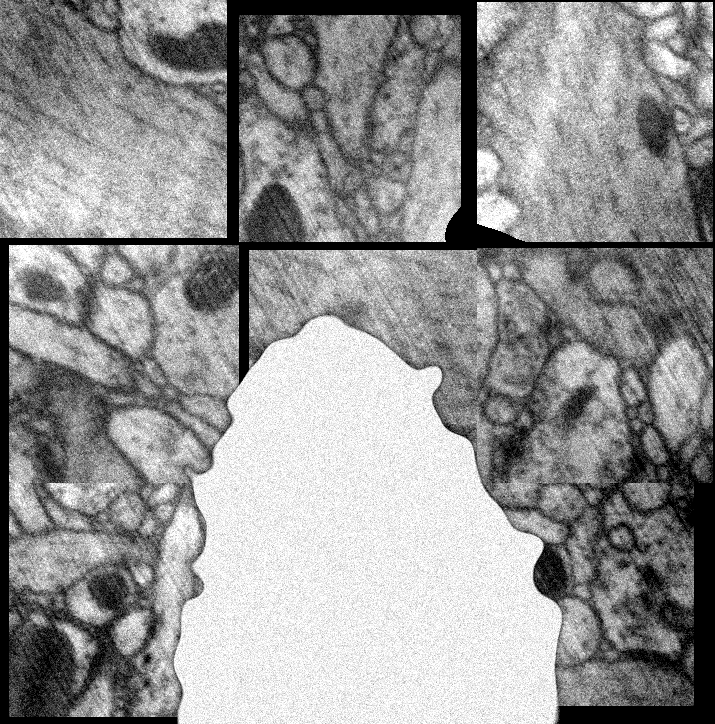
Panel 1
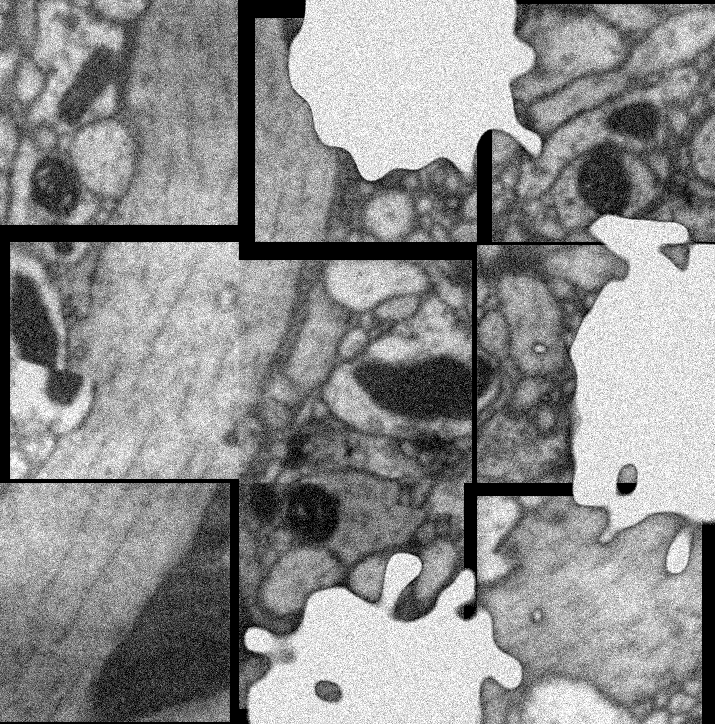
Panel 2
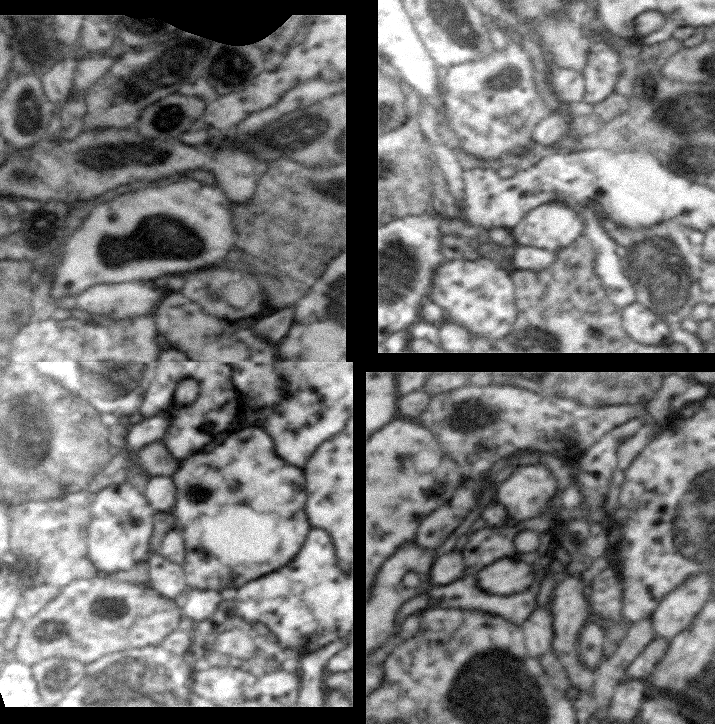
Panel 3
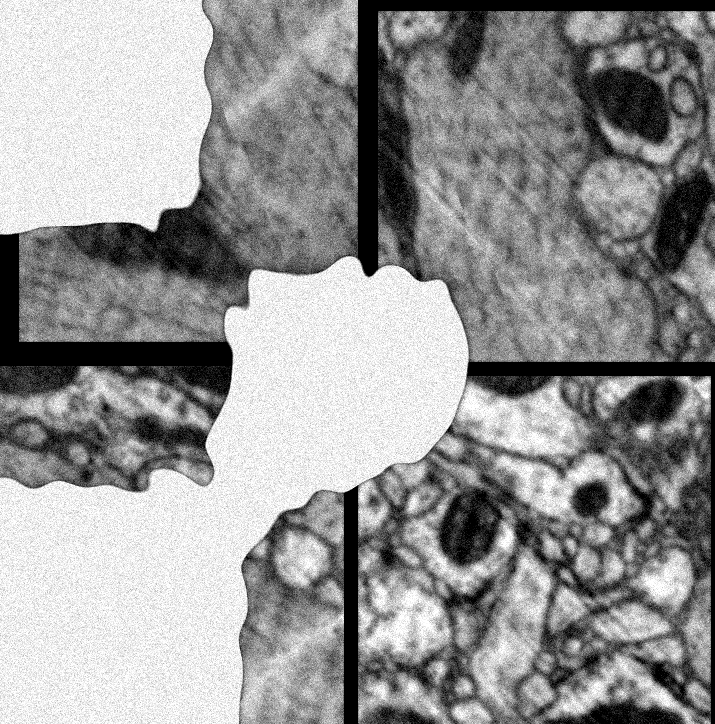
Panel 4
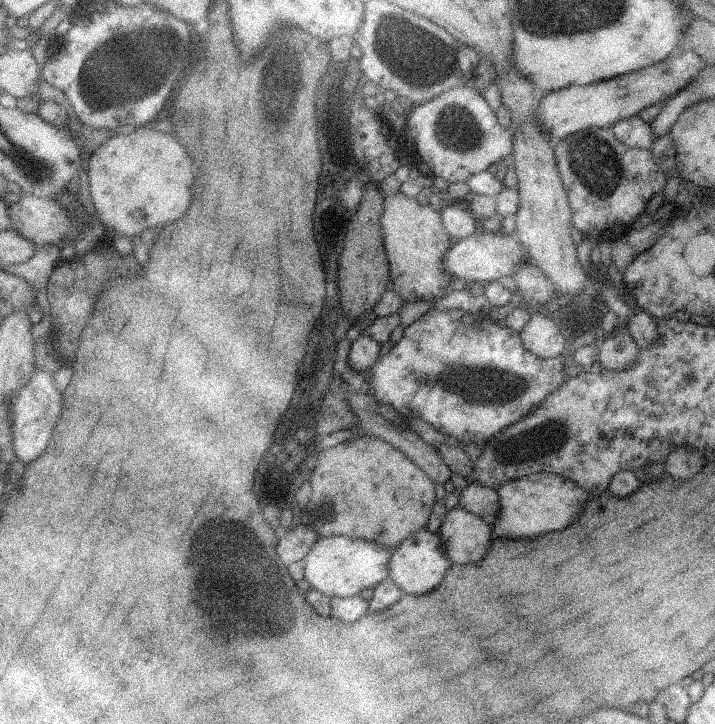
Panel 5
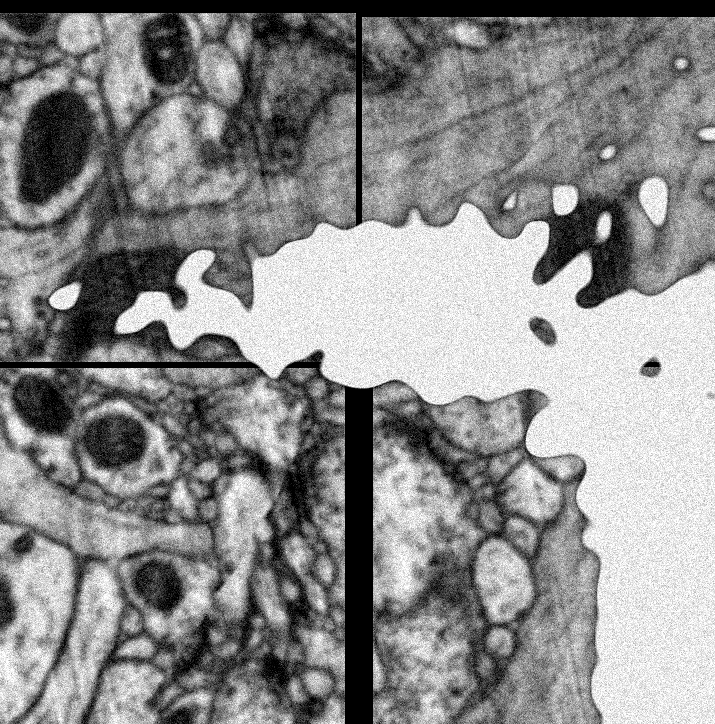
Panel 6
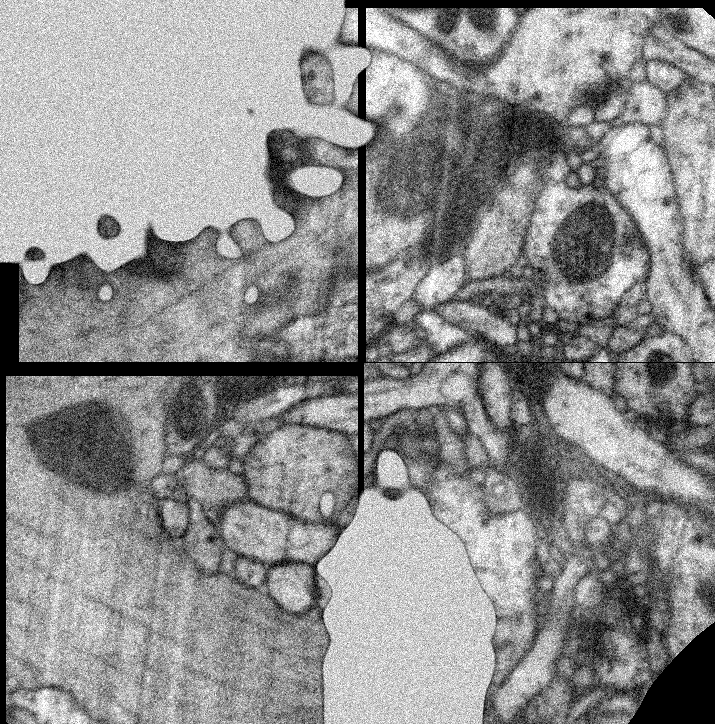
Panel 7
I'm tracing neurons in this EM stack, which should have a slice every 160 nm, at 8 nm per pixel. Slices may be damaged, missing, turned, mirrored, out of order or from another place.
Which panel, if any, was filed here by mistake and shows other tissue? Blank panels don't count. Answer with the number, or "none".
3

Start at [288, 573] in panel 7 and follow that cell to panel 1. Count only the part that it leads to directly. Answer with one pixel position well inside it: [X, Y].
[123, 320]

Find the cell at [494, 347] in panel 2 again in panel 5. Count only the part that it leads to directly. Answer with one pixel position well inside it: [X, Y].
[543, 337]

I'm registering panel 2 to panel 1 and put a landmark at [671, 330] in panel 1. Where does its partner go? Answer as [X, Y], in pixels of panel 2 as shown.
[284, 307]

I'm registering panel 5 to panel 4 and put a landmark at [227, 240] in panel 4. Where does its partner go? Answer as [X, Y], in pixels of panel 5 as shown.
[134, 631]

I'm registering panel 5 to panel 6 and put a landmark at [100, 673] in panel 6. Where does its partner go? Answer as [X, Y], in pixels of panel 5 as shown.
[673, 101]

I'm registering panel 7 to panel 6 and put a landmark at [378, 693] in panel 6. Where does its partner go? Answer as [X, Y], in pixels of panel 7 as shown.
[581, 585]

